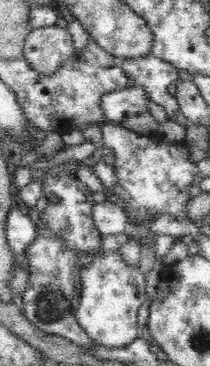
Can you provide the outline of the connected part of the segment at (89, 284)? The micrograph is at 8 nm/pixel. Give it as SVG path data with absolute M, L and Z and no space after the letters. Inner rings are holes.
M105 252L79 272L82 284L76 319L79 326L98 345L123 348L137 339L137 310L145 302L145 274L139 265L129 267L118 252Z

